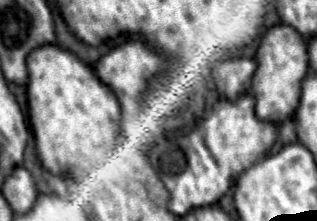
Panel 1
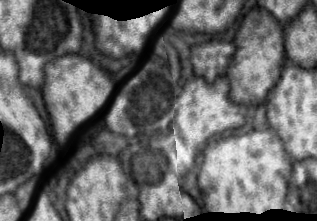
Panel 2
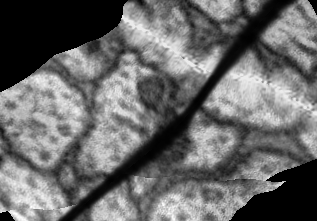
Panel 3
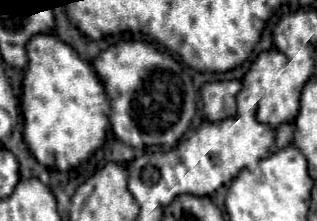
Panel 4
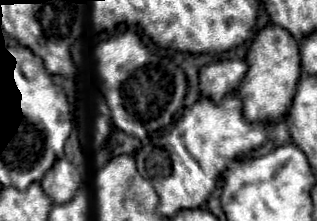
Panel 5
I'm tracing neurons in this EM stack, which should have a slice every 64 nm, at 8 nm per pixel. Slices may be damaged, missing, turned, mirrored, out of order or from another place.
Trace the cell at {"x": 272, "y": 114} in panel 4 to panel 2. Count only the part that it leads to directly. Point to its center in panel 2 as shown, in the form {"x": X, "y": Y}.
{"x": 259, "y": 46}

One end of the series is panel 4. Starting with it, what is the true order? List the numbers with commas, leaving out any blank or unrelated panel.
4, 3, 1, 5, 2

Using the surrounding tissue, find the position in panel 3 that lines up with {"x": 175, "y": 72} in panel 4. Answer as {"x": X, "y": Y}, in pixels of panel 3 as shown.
{"x": 162, "y": 164}

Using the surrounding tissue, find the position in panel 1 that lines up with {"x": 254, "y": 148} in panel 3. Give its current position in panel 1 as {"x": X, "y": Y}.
{"x": 93, "y": 46}

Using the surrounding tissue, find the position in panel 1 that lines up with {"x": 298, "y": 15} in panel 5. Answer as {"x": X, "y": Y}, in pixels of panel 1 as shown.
{"x": 306, "y": 15}

